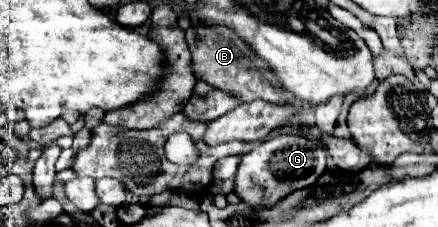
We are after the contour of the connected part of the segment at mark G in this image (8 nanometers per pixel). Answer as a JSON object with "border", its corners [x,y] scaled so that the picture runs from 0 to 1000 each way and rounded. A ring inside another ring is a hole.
{"border":[[[630,599],[557,678],[534,784],[534,846],[571,907],[616,916],[658,846],[712,819],[744,749],[744,661],[689,599]]]}

